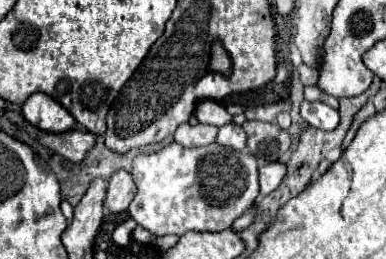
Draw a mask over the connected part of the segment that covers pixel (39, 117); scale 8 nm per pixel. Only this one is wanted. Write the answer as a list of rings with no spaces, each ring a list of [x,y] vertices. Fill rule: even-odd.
[[[44,93],[30,95],[22,103],[22,115],[34,127],[50,133],[70,131],[72,125],[76,123],[72,115],[64,107],[60,107],[60,103],[56,103],[54,99],[50,99],[50,95],[44,95]]]

